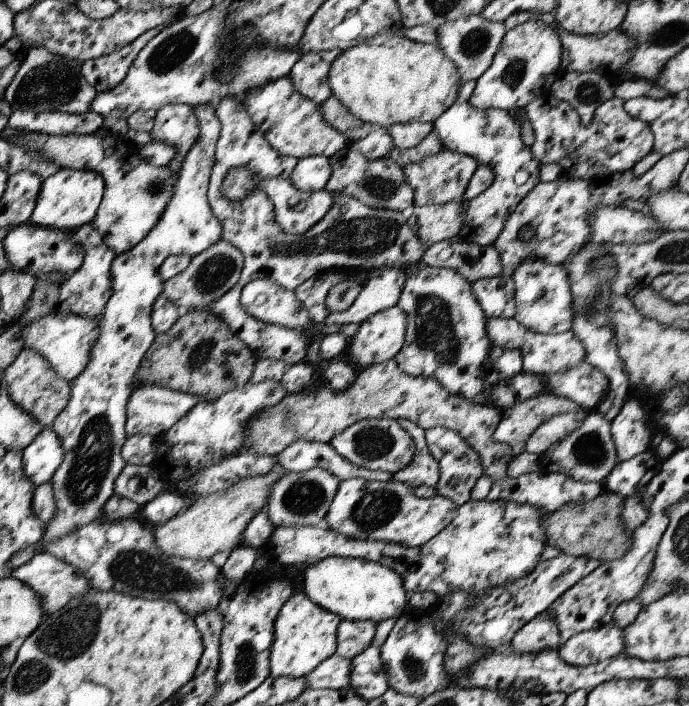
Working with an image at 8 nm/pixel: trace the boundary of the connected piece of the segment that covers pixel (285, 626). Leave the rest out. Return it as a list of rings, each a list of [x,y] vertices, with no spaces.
[[[293,594],[280,608],[274,622],[274,641],[270,648],[270,677],[304,677],[320,662],[336,653],[336,630],[341,619],[314,604],[306,594]]]

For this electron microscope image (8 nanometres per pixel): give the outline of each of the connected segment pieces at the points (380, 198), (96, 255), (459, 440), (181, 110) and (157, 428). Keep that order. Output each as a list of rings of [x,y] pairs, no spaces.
[[[342,150],[336,152],[336,155],[329,159],[332,176],[328,180],[325,190],[332,194],[348,194],[352,198],[360,198],[363,204],[371,208],[402,212],[414,205],[414,190],[412,190],[412,186],[406,184],[404,172],[394,160],[387,157],[372,161],[364,160],[362,164],[358,164],[358,162],[354,162],[358,158],[364,158],[364,156],[358,152],[358,156],[354,154],[352,158],[344,158]]]
[[[92,223],[80,226],[72,232],[72,240],[84,250],[84,262],[76,270],[76,273],[66,282],[59,285],[57,306],[55,312],[66,312],[84,318],[99,318],[106,307],[108,298],[112,296],[112,276],[110,276],[110,264],[117,256],[112,248],[109,248],[102,236],[96,231]]]
[[[435,427],[426,429],[426,443],[430,453],[438,460],[440,468],[440,480],[436,484],[438,495],[450,498],[458,507],[470,501],[472,488],[478,479],[483,476],[480,454],[468,446],[467,441],[448,428]]]
[[[171,103],[157,111],[150,135],[155,142],[164,142],[176,148],[174,160],[167,165],[174,173],[180,171],[184,156],[200,136],[200,126],[194,109],[185,103]]]
[[[137,385],[127,401],[126,435],[130,437],[136,434],[146,434],[154,438],[164,435],[174,424],[178,423],[178,420],[182,420],[196,404],[200,404],[200,396],[175,392],[155,385]]]

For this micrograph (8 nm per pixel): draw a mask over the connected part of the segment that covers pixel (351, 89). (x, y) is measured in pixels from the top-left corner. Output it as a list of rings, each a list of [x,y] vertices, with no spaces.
[[[382,35],[368,38],[366,42],[340,52],[340,56],[330,66],[328,84],[332,95],[336,96],[356,119],[384,129],[392,124],[417,121],[433,124],[438,116],[442,116],[454,104],[462,86],[456,66],[440,49],[438,43],[418,43],[406,36],[386,38]]]

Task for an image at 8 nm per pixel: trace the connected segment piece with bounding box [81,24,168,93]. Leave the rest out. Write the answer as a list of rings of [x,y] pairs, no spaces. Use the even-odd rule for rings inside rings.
[[[162,24],[152,30],[151,33],[142,34],[132,44],[122,47],[120,51],[88,60],[81,64],[81,72],[87,84],[90,84],[97,93],[113,90],[126,78],[132,62],[140,50],[148,44],[153,34],[160,34],[168,24]]]

